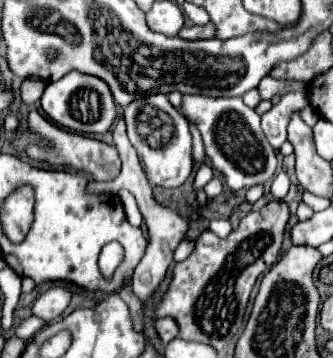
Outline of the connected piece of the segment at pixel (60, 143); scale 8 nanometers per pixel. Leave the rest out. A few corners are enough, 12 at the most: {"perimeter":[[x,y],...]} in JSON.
{"perimeter":[[36,110],[28,128],[52,148],[26,154],[72,166],[96,182],[114,180],[120,158],[114,146],[50,124]]}

